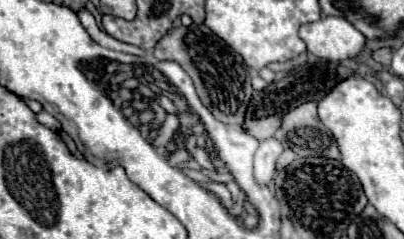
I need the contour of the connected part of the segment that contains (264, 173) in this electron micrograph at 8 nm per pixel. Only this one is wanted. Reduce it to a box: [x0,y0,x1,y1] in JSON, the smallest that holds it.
[255,137,283,185]

